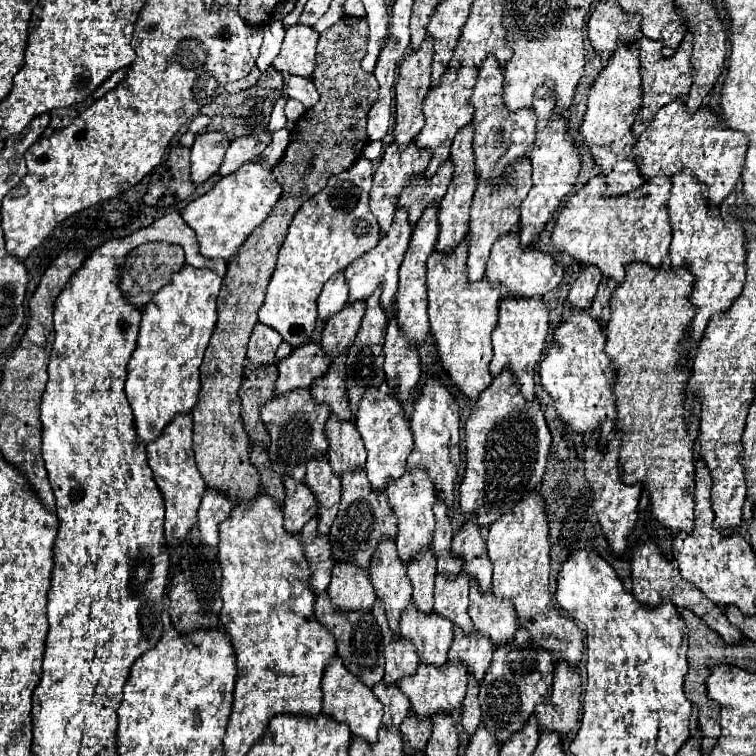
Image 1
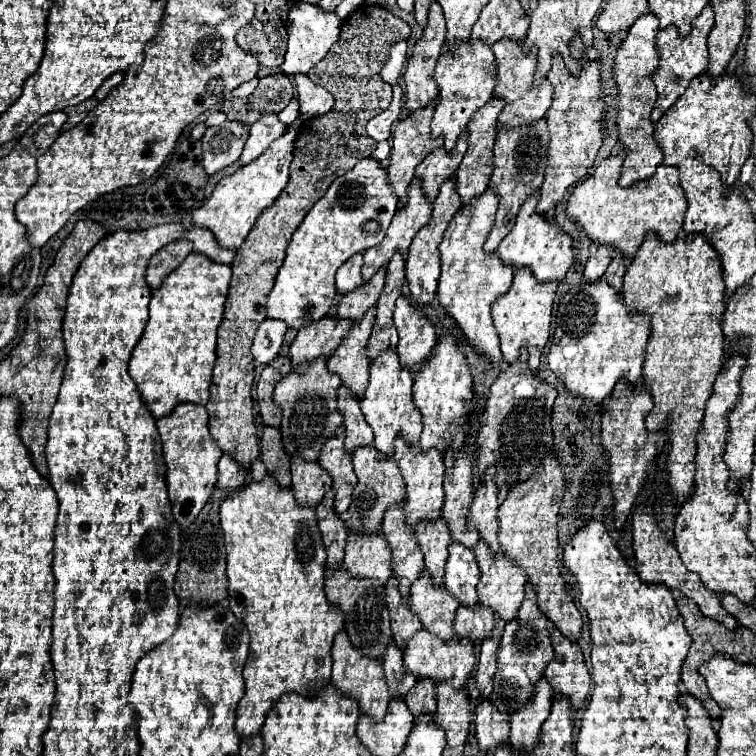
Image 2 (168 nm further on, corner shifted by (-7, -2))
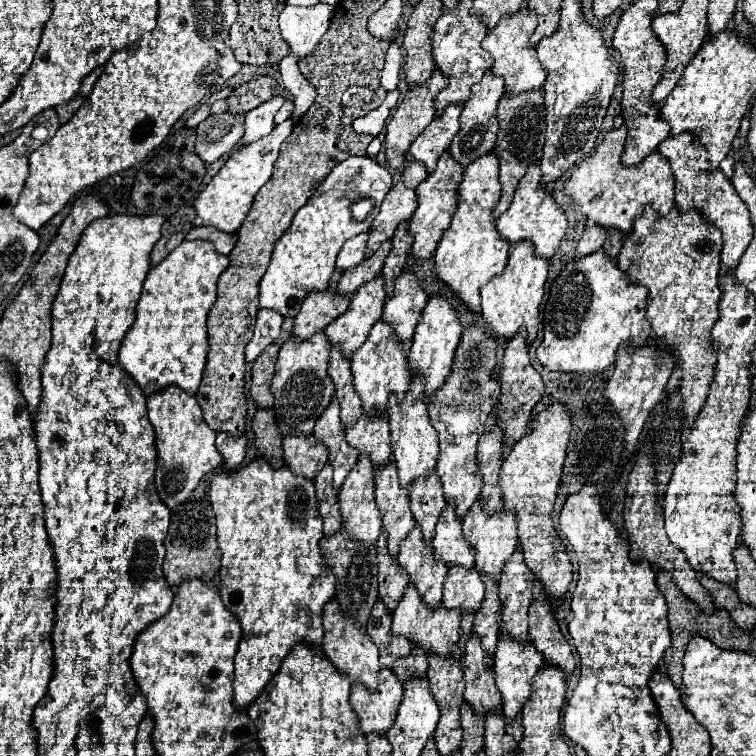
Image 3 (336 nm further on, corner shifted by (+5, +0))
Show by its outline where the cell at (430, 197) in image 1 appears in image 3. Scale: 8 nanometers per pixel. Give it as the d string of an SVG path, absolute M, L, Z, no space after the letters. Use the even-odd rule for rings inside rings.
M448 106L440 118L434 118L432 124L412 142L410 154L416 162L424 164L428 172L434 172L438 158L450 148L452 138L458 132L458 116L462 106Z

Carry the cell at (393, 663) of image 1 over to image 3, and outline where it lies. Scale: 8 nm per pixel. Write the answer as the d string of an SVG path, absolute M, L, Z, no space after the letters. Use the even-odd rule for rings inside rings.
M386 532L378 538L378 594L388 612L392 614L408 588L408 576L404 576L396 558L390 558L386 548Z

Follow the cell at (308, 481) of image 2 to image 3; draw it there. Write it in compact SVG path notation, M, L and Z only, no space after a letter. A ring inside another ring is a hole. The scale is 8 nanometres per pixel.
M288 436L284 438L284 462L294 472L308 480L314 480L328 462L326 448L314 436Z

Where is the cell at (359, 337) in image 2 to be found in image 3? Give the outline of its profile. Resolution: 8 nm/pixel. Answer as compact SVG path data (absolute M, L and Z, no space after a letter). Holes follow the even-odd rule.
M382 274L370 280L368 284L364 284L354 294L350 308L338 320L328 324L328 328L324 330L330 346L340 348L342 356L348 360L364 344L370 328L382 316L382 304L386 300L386 292L382 284L384 284Z

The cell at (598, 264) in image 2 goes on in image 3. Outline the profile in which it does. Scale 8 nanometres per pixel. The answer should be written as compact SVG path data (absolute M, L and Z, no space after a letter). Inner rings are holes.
M586 224L586 230L578 242L578 256L588 256L590 252L596 252L602 248L606 240L606 230L596 224Z

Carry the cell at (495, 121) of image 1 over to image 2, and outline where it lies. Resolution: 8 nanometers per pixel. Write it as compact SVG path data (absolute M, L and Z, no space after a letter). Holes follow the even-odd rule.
M512 38L498 40L496 44L492 44L492 50L496 56L496 64L498 64L494 96L506 100L506 106L498 116L498 126L514 128L514 126L530 124L538 118L544 118L546 110L550 108L554 88L548 82L548 78L536 78L536 66L538 66L536 50L524 52L524 44L518 40L512 40Z

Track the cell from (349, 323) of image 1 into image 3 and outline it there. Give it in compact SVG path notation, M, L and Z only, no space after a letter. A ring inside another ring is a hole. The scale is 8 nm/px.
M386 240L370 258L366 258L358 266L354 266L352 270L344 272L340 282L338 282L336 292L340 296L354 296L360 286L364 286L368 280L376 278L380 274L380 270L382 270L382 264L384 264L388 252L390 252L390 246L392 246L390 240Z

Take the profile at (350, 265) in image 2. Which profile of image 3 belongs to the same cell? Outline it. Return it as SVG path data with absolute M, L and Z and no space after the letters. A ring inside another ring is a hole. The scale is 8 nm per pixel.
M358 234L352 240L346 240L346 244L342 246L342 250L338 252L338 258L336 258L338 272L346 272L364 260L366 240L368 240L368 234Z

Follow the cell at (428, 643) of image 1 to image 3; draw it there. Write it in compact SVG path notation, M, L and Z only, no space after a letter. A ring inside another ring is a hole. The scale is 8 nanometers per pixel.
M418 526L402 540L398 552L398 564L408 574L410 582L416 586L422 602L436 610L442 600L442 586L448 574L448 568L434 560L432 546L424 544L422 532Z

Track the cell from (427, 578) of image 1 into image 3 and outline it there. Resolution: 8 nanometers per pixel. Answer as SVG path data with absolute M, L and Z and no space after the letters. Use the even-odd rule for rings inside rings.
M436 472L414 480L414 484L410 488L410 510L414 514L416 524L420 526L422 534L424 534L426 544L432 544L434 528L438 524L438 518L440 518L440 512L444 510L444 506L446 506L444 492L440 488L440 480L438 480Z

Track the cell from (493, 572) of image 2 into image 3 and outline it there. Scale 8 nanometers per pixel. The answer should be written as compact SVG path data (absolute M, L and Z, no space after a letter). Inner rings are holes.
M474 502L472 508L468 510L468 514L462 520L462 530L464 530L464 538L468 540L468 544L472 544L472 548L476 550L476 570L498 582L500 576L502 576L504 564L512 558L512 554L516 552L516 546L518 546L514 514L496 512L494 516L486 516L480 510L480 504Z

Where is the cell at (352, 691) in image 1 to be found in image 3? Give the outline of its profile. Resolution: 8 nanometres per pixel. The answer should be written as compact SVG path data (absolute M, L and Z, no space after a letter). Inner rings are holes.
M336 600L328 602L324 608L322 616L322 626L324 626L324 640L322 640L322 650L326 658L334 664L334 668L348 678L352 678L354 684L362 684L368 690L376 690L378 686L378 672L380 672L380 662L378 662L378 648L372 640L368 640L368 634L358 628L352 620L346 620L336 604Z

